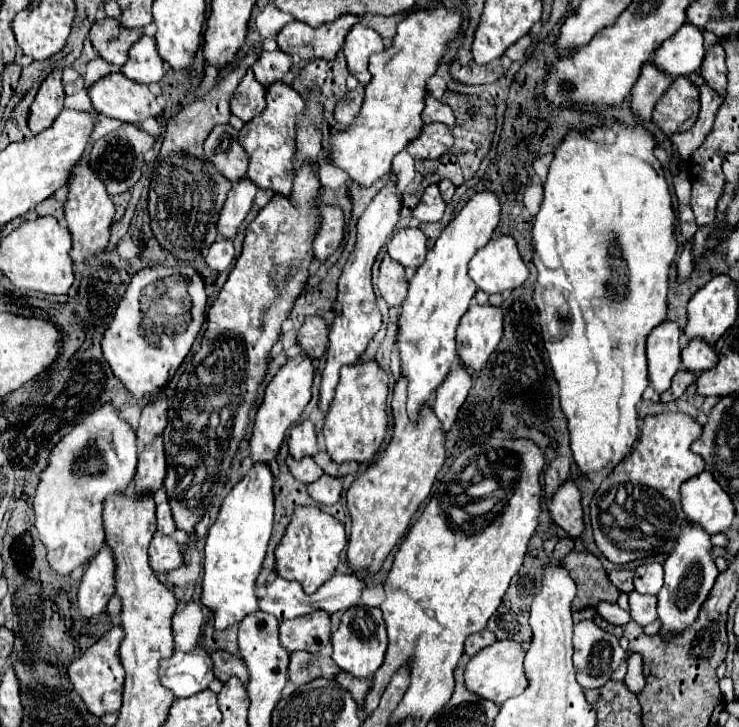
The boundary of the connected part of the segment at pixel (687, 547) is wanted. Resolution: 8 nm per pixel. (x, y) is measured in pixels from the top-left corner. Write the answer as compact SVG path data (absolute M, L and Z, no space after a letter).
M686 521L674 549L664 561L664 585L658 591L658 617L662 621L660 635L664 639L670 639L674 633L680 633L692 625L692 621L696 621L696 615L718 577L718 567L712 559L712 547L710 535L702 529L702 525Z

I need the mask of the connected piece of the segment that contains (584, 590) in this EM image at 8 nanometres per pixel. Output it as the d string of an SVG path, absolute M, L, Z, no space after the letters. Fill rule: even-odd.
M572 551L564 557L564 565L578 587L572 611L596 607L600 601L616 603L620 591L608 581L608 575L596 555L590 551Z

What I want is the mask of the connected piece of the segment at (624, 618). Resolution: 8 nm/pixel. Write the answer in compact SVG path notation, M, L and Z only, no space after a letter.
M600 603L596 609L598 609L598 613L600 613L606 621L610 621L610 623L614 623L614 625L626 625L626 623L630 621L630 615L628 615L626 611L622 611L618 605Z

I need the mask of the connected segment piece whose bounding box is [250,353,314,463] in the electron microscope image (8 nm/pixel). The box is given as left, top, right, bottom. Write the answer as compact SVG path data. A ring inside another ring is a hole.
M300 353L296 359L288 361L268 383L264 391L264 399L256 411L252 437L250 437L250 457L254 463L270 463L278 455L288 427L300 419L304 407L310 401L312 377L314 377L312 361L304 357L304 353Z

